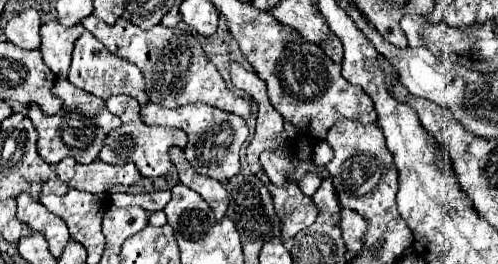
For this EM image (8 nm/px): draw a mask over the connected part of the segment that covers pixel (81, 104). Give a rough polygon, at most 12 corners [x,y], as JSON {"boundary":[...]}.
{"boundary":[[68,80],[52,94],[64,100],[46,116],[28,106],[38,152],[48,164],[90,164],[122,122],[104,100]]}

